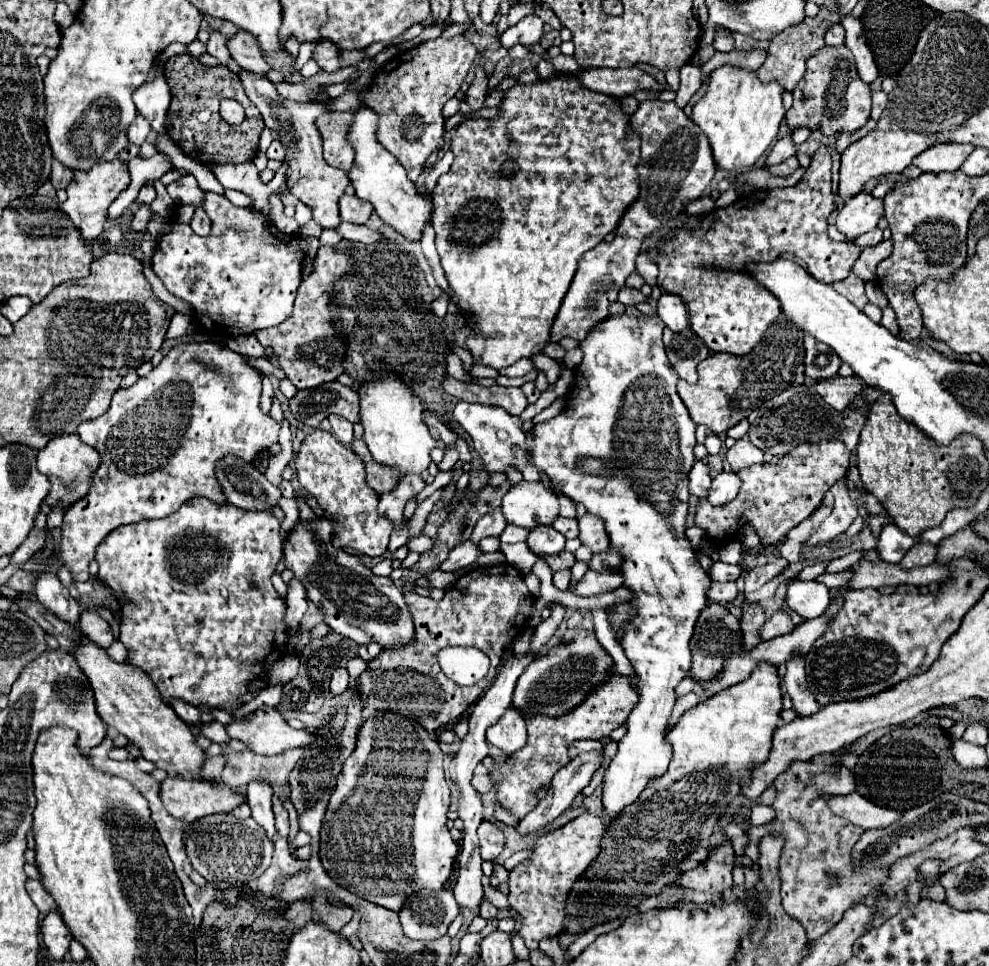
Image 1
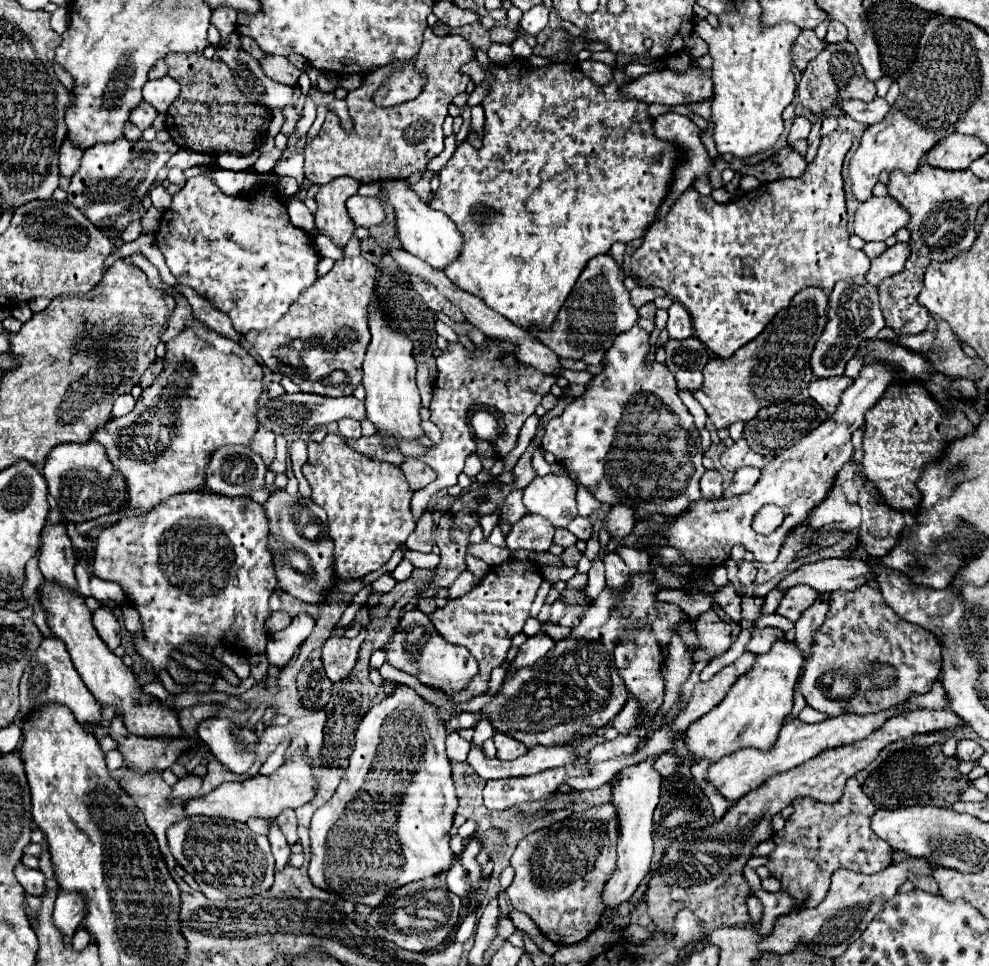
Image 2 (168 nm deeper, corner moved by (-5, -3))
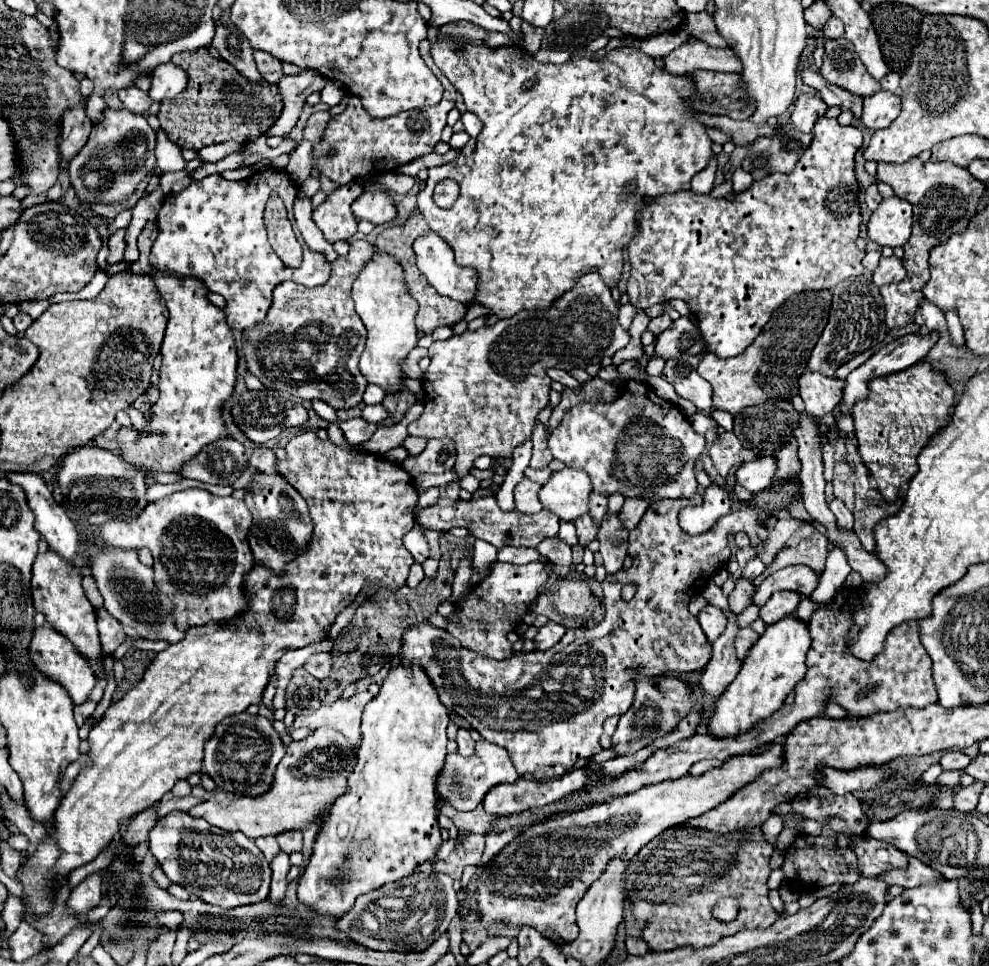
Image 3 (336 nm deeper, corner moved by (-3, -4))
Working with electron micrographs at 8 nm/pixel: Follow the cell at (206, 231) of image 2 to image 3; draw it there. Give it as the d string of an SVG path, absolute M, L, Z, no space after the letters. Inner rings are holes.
M262 169L262 171L252 173L250 179L242 179L242 181L226 181L220 175L208 175L200 181L192 181L184 191L176 195L168 195L164 205L158 211L158 237L152 245L150 265L164 273L176 273L176 275L186 275L186 277L192 275L198 281L202 281L208 291L220 293L226 299L224 315L226 315L230 329L244 331L264 321L264 317L268 315L268 309L272 307L272 291L280 281L292 279L294 283L316 287L316 285L326 283L330 277L330 263L326 263L320 253L310 251L306 245L302 245L304 261L296 269L284 265L284 261L274 253L274 249L268 243L266 227L262 221L264 205L272 193L278 193L282 197L290 221L294 221L292 201L298 193L298 187L296 183L292 185L292 179L286 171L278 171L278 169Z

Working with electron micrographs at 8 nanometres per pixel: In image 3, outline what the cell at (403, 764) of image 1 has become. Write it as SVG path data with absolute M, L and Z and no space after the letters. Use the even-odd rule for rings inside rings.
M394 665L388 673L380 693L370 701L362 713L362 745L358 747L356 765L348 777L348 791L340 795L330 811L324 815L324 825L320 827L312 857L298 881L298 897L308 907L318 913L332 913L342 917L352 909L356 897L380 889L380 885L390 881L400 881L400 877L412 875L422 863L432 861L442 845L440 825L438 825L438 803L436 777L444 769L446 759L446 727L448 711L440 703L434 685L422 671L422 667ZM348 807L356 807L356 815L348 815Z

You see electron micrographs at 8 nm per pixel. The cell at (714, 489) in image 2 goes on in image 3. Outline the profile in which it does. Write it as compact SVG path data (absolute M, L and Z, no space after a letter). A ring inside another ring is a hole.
M716 483L704 489L704 503L700 507L686 507L680 511L679 524L688 533L704 533L718 517L730 511L728 491Z

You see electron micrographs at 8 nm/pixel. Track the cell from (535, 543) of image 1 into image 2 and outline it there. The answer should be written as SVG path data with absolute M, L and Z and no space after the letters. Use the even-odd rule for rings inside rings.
M556 528L556 534L554 534L554 544L568 548L568 546L574 546L576 542L578 542L578 538L576 538L574 534L570 534L570 530L568 530L568 528Z

